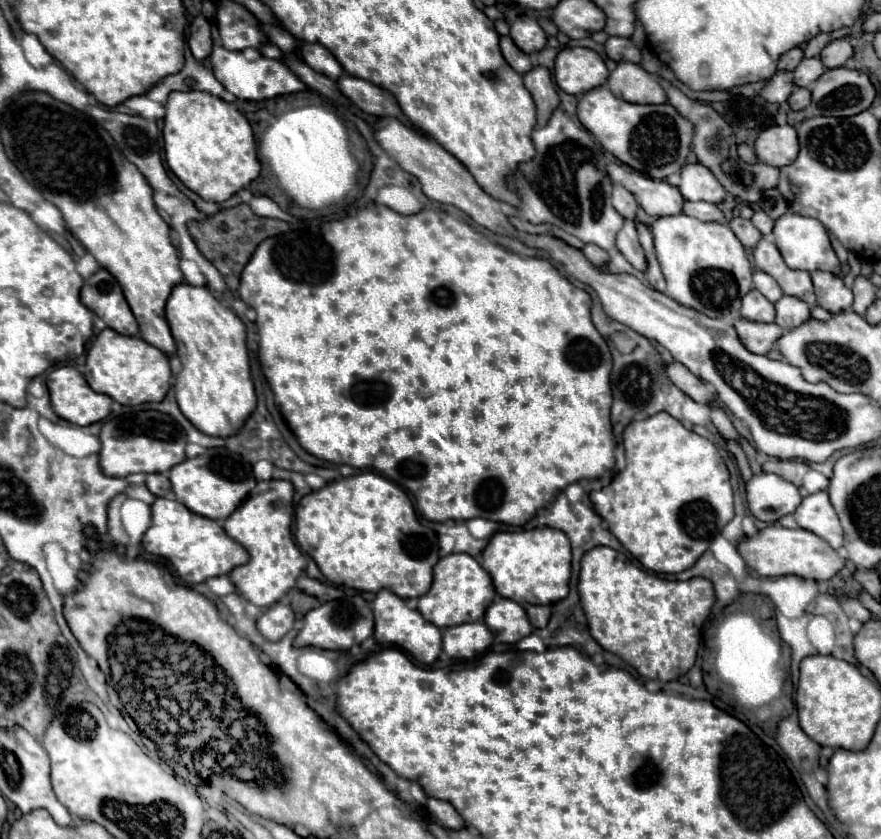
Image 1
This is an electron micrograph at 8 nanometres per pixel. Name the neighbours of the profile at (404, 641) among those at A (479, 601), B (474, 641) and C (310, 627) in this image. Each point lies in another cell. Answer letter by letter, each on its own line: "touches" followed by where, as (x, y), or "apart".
A: touches (427, 620)
B: touches (440, 642)
C: touches (372, 618)

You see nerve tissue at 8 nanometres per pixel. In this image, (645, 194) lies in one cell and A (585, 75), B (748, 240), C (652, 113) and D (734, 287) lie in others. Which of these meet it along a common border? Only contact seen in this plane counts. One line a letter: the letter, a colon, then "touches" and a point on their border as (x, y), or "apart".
A: apart
B: apart
C: touches (641, 172)
D: touches (668, 214)

